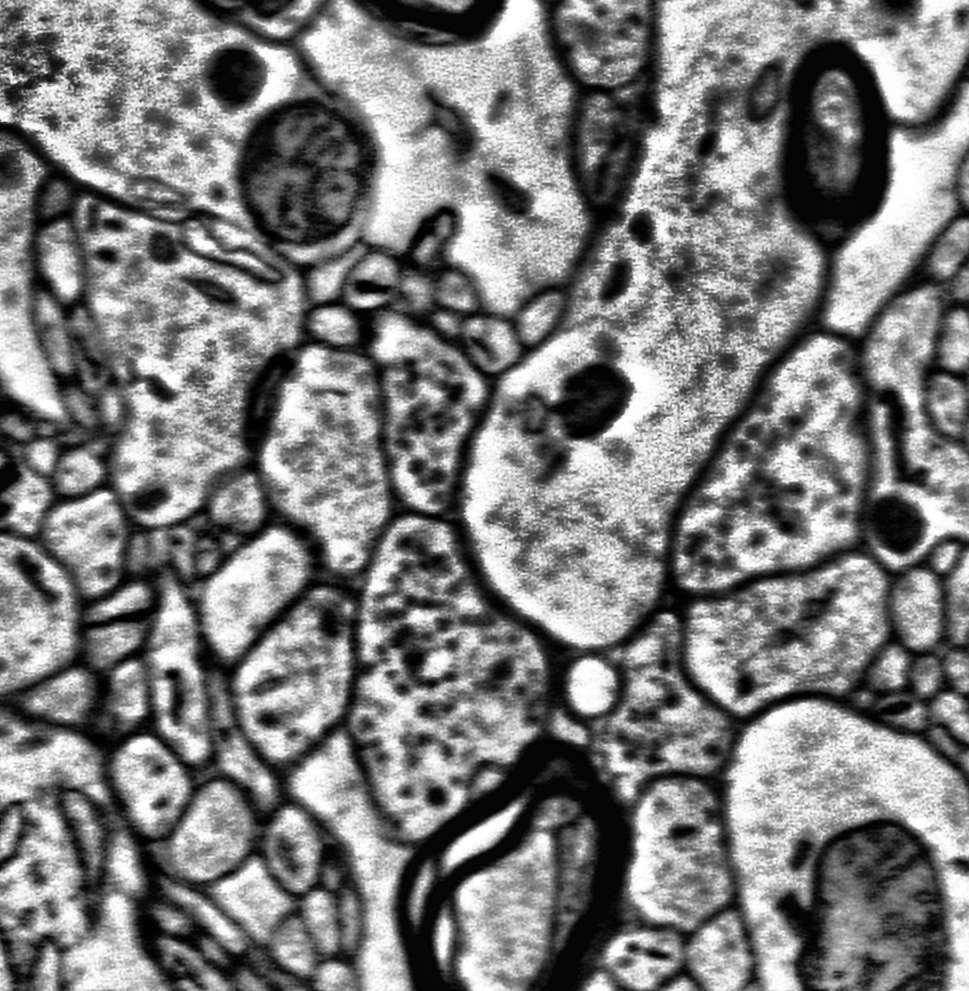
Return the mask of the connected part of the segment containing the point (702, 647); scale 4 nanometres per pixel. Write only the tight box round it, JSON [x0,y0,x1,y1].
[682,554,890,718]

